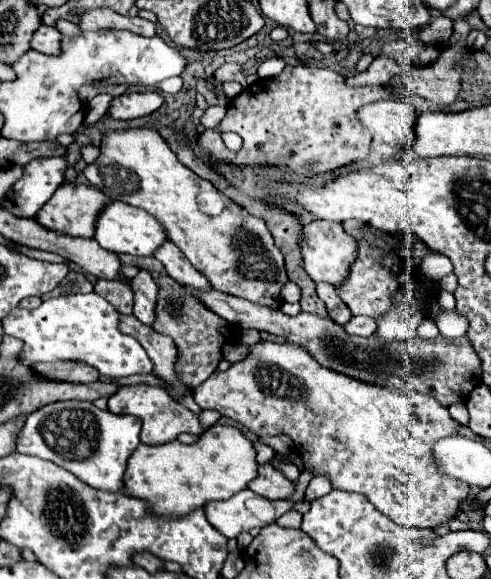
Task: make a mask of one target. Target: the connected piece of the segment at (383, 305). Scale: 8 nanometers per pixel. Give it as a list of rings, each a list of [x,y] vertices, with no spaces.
[[[354,219],[344,221],[342,227],[346,229],[346,233],[354,235],[354,239],[358,241],[358,259],[350,265],[350,271],[346,275],[346,279],[336,287],[338,289],[338,297],[348,305],[348,309],[352,311],[352,315],[368,315],[368,317],[378,317],[386,311],[390,311],[390,297],[396,289],[400,289],[400,283],[394,275],[394,271],[390,271],[390,267],[386,267],[382,263],[384,259],[384,251],[374,247],[372,243],[368,243],[368,237],[374,239],[384,239],[384,231],[378,231],[376,227],[370,227],[368,223],[358,223]]]

